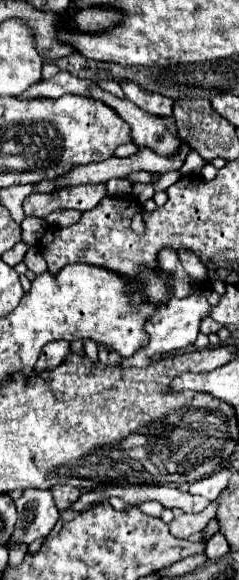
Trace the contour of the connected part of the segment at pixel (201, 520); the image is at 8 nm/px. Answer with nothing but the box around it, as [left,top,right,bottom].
[169,500,219,538]

